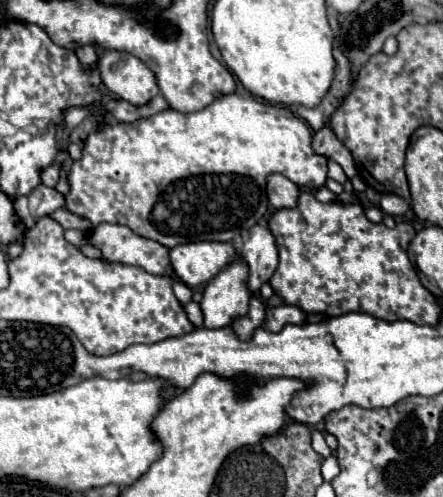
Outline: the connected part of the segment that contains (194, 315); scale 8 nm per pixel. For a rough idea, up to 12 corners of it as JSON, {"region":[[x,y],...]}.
{"region":[[196,301],[184,305],[188,319],[202,327],[202,309]]}

